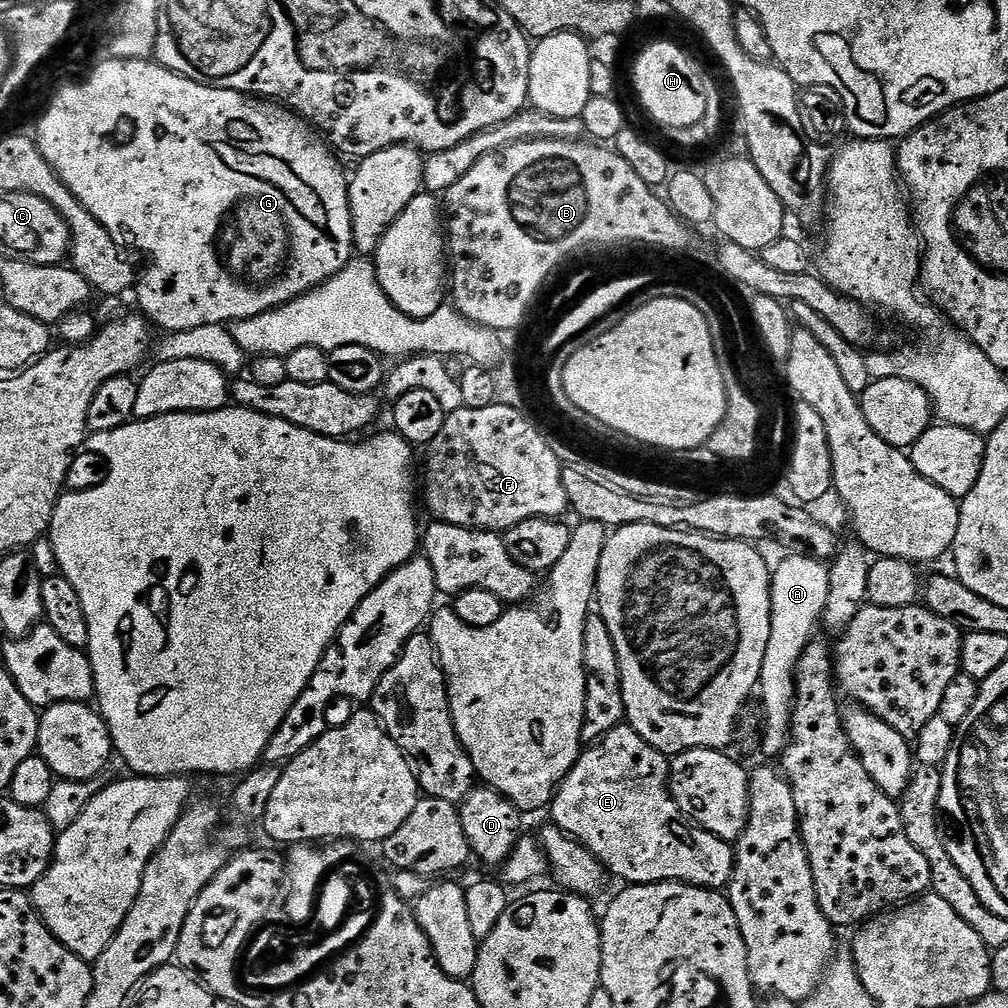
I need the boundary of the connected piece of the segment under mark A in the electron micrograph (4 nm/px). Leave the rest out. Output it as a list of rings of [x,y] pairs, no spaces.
[[[805,554],[786,557],[780,565],[775,565],[772,574],[770,642],[766,642],[766,658],[762,658],[758,685],[758,694],[764,698],[764,712],[768,715],[760,748],[768,756],[779,757],[790,739],[792,709],[796,699],[796,665],[817,635],[816,627],[821,627],[830,590],[828,570],[827,563]]]

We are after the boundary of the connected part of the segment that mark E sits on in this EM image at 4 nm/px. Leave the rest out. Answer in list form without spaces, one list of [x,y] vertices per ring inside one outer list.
[[[625,722],[619,724],[614,730],[610,730],[604,735],[604,739],[585,747],[576,764],[566,774],[564,781],[560,783],[560,787],[556,789],[556,795],[552,798],[550,805],[552,811],[551,823],[557,828],[561,828],[568,833],[573,839],[580,841],[585,847],[591,849],[592,853],[598,857],[602,864],[614,875],[621,876],[624,882],[628,884],[657,884],[660,880],[681,880],[683,884],[699,884],[701,888],[710,888],[720,890],[727,885],[732,878],[732,869],[736,866],[736,854],[733,845],[729,841],[724,840],[720,836],[714,835],[701,824],[693,822],[690,817],[685,814],[678,806],[678,802],[672,799],[670,791],[670,760],[665,753],[659,752],[650,742],[646,742],[643,738],[633,730],[631,724]]]

